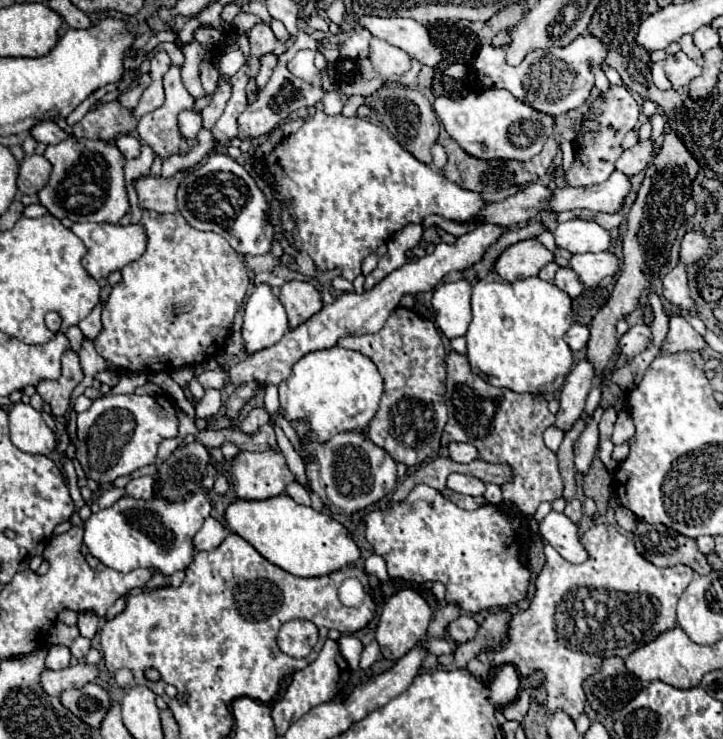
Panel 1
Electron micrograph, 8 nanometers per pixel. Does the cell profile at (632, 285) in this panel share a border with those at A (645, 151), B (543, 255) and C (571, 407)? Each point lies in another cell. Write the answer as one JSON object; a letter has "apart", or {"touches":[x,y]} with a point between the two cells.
{"A":{"touches":[652,159]},"B":"apart","C":{"touches":[594,368]}}

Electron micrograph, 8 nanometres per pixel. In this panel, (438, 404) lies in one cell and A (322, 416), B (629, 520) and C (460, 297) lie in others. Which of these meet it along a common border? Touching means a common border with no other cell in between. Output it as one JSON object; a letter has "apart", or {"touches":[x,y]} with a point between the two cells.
{"A":{"touches":[378,372]},"B":"apart","C":{"touches":[435,324]}}

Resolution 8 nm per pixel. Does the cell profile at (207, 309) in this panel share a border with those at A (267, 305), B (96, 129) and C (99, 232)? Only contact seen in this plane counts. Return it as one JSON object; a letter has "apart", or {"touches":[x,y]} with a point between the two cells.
{"A":{"touches":[246,296]},"B":"apart","C":{"touches":[143,250]}}

